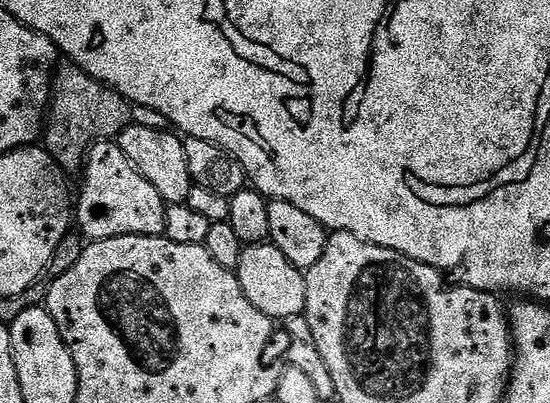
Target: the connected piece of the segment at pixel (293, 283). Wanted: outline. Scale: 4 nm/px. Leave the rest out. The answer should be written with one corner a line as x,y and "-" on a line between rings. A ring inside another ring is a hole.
270,241
245,246
235,273
246,301
250,301
254,309
266,313
269,319
287,321
295,315
303,315
306,305
305,272
290,265
282,249
278,249

